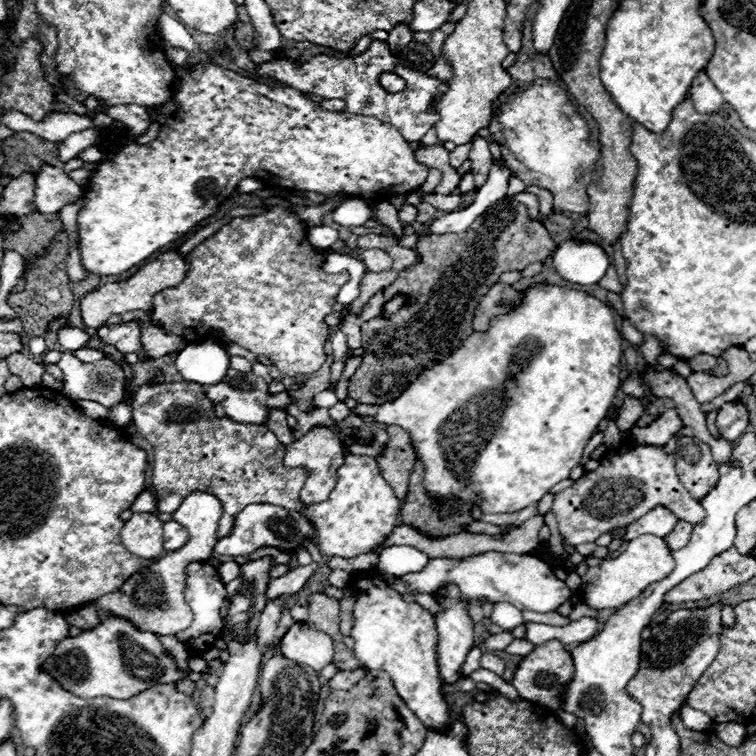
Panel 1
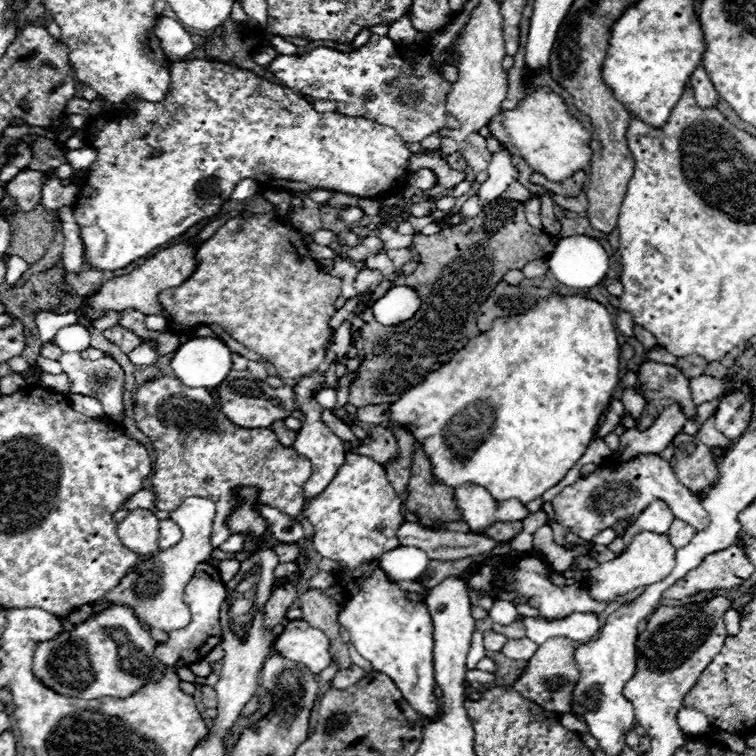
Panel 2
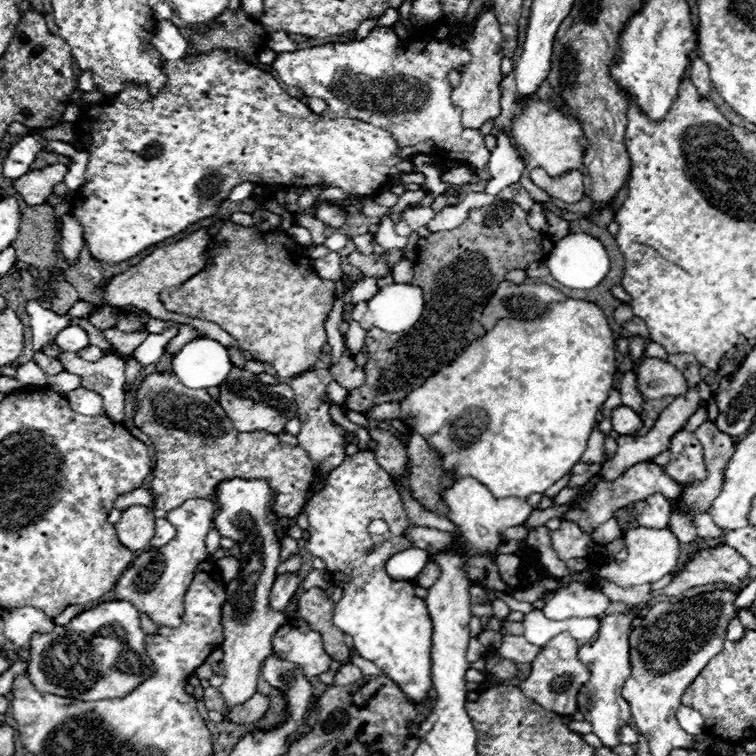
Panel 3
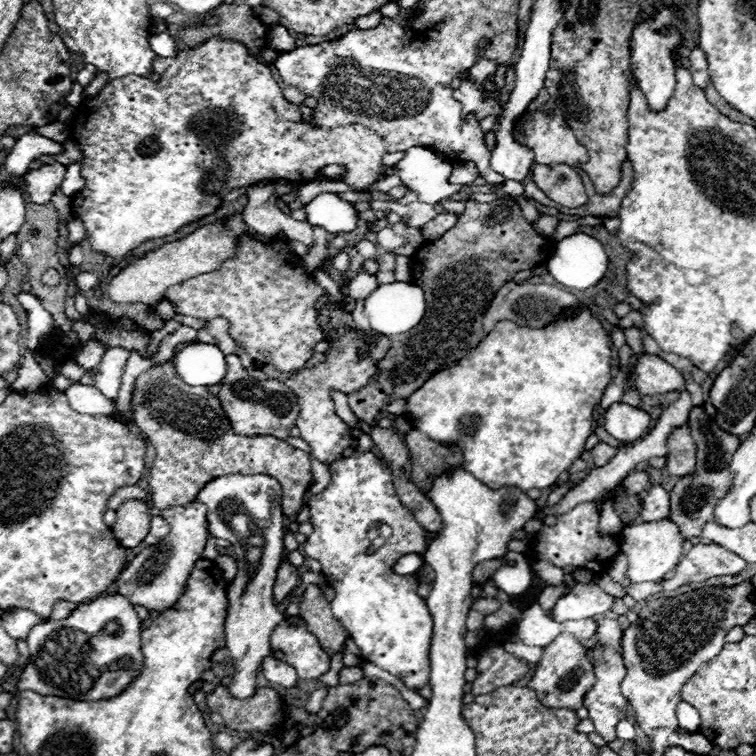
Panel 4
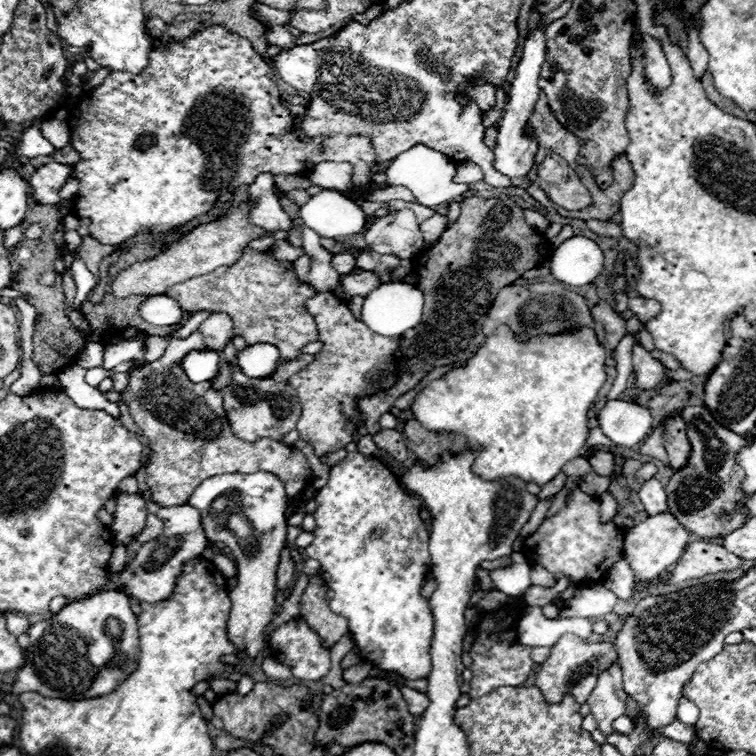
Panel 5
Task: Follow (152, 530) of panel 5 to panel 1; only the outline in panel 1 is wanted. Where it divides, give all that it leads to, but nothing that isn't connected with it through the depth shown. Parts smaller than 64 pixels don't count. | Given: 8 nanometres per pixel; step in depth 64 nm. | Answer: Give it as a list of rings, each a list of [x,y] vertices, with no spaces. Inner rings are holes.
[[[166,522],[164,524],[164,550],[172,552],[182,548],[188,542],[188,532],[184,526],[180,526],[178,522]]]

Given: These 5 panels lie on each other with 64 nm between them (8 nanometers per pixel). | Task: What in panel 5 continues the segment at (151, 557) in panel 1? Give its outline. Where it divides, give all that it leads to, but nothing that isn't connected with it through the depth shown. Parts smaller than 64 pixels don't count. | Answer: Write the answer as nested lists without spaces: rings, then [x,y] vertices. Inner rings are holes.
[[[120,494],[114,510],[114,524],[110,526],[112,536],[128,546],[146,528],[146,500],[140,494]]]

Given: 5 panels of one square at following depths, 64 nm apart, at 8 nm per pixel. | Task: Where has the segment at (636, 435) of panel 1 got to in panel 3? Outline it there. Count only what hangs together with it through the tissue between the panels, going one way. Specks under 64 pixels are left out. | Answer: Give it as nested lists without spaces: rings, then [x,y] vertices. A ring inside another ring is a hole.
[[[700,382],[698,386],[690,388],[684,398],[676,398],[670,406],[662,410],[662,414],[658,416],[656,424],[648,430],[648,434],[644,434],[644,436],[620,436],[620,438],[618,438],[618,450],[616,450],[614,458],[608,460],[606,464],[602,464],[600,474],[602,474],[606,480],[614,480],[614,478],[618,478],[628,466],[634,466],[636,462],[642,462],[642,460],[652,460],[654,456],[658,456],[658,454],[662,454],[664,450],[668,450],[672,436],[684,428],[684,424],[688,422],[688,418],[690,418],[690,416],[696,412],[696,408],[700,406],[700,400],[712,400],[712,398],[714,398],[714,390],[710,388],[708,382]]]

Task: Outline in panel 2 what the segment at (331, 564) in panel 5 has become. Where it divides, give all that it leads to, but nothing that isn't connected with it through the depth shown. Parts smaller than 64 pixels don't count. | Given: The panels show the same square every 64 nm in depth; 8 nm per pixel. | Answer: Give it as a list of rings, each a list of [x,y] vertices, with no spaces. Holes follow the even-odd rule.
[[[348,452],[344,466],[340,466],[328,490],[322,498],[308,502],[302,516],[314,526],[314,550],[324,558],[346,564],[340,584],[348,592],[348,602],[340,612],[338,622],[348,628],[354,648],[374,670],[384,672],[394,680],[404,700],[422,716],[422,720],[436,718],[440,702],[434,694],[432,616],[426,604],[406,600],[406,592],[402,592],[378,566],[384,552],[400,546],[396,542],[396,530],[404,522],[402,498],[394,492],[384,468],[368,456]]]

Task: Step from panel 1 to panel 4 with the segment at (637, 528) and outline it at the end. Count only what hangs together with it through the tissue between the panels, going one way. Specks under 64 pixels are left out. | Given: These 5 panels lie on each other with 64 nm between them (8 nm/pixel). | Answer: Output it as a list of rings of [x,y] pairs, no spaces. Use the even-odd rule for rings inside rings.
[[[654,484],[648,492],[642,494],[642,512],[640,512],[644,522],[660,522],[670,516],[670,500],[668,492],[660,486]]]

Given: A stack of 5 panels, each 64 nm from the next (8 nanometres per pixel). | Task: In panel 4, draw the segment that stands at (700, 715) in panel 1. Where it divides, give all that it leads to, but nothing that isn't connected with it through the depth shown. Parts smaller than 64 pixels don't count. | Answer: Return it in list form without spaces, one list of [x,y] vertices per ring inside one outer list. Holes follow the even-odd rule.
[[[680,702],[676,716],[678,716],[680,728],[684,728],[686,732],[698,732],[700,730],[700,714],[688,702]]]

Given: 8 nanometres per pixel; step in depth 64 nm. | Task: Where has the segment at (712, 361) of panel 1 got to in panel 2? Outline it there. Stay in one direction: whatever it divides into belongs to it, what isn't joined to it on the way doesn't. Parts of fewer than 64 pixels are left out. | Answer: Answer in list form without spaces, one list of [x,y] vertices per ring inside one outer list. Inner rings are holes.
[[[684,356],[684,358],[678,358],[676,362],[676,368],[680,368],[686,374],[686,378],[694,378],[702,374],[706,366],[708,366],[706,358],[700,358],[700,356]]]

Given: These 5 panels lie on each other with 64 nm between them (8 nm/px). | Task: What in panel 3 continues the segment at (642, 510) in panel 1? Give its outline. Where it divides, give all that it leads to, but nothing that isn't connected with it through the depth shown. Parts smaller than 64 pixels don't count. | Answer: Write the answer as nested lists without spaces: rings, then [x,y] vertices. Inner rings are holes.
[[[638,462],[636,466],[630,466],[620,478],[616,480],[604,480],[602,476],[592,476],[590,482],[586,486],[578,486],[578,488],[564,488],[556,498],[554,498],[554,504],[556,506],[562,506],[562,504],[570,504],[574,502],[578,496],[586,496],[582,502],[578,502],[574,508],[570,508],[562,518],[568,520],[568,522],[574,522],[580,526],[580,530],[584,534],[594,534],[594,530],[608,522],[610,518],[614,518],[616,510],[620,508],[626,508],[630,504],[638,504],[638,502],[644,502],[648,500],[650,496],[654,494],[662,494],[672,506],[676,506],[676,502],[680,500],[680,496],[684,494],[682,490],[682,484],[678,484],[668,472],[664,466],[656,464],[656,462]],[[706,512],[696,514],[696,516],[692,518],[692,524],[694,524],[694,528],[698,530],[698,536],[718,536],[718,534],[720,534],[720,530],[716,528],[716,524],[712,522],[712,518],[710,518]]]

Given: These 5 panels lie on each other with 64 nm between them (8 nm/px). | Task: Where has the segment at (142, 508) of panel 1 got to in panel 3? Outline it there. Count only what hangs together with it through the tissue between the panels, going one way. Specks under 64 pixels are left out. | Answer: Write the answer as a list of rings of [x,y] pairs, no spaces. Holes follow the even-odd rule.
[[[140,488],[140,490],[132,490],[124,496],[120,496],[116,500],[116,508],[118,510],[124,510],[128,506],[146,506],[146,508],[152,508],[152,492],[146,490],[146,488]]]

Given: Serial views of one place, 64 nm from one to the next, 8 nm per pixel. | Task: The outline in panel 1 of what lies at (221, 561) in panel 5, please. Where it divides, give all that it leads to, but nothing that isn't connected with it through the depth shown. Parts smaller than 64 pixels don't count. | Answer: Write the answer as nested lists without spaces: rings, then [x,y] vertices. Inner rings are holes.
[[[234,562],[220,564],[220,566],[218,566],[218,574],[220,574],[220,580],[226,584],[226,582],[230,582],[230,580],[234,580],[234,578],[240,576],[240,566],[234,564]]]

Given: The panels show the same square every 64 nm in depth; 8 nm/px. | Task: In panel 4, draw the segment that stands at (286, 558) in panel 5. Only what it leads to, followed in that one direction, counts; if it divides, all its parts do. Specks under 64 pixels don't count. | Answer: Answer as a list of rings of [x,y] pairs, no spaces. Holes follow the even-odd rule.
[[[284,558],[278,570],[278,578],[276,578],[276,586],[274,586],[274,602],[276,606],[298,586],[298,570],[294,566],[288,564],[288,560]]]

